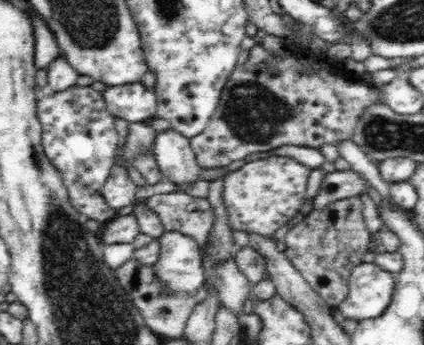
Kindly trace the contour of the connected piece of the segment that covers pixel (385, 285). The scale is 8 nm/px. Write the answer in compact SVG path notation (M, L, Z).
M369 258L356 264L349 279L349 295L336 307L343 319L360 324L383 315L392 301L396 275Z

